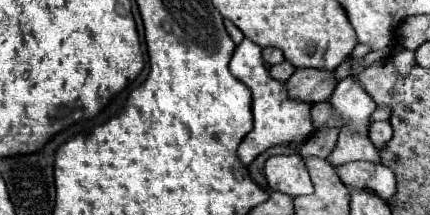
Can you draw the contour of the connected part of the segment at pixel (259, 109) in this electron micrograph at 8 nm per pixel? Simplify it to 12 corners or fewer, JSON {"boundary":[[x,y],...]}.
{"boundary":[[244,38],[230,72],[252,90],[254,130],[238,156],[250,164],[272,146],[302,146],[310,106],[270,78]]}

